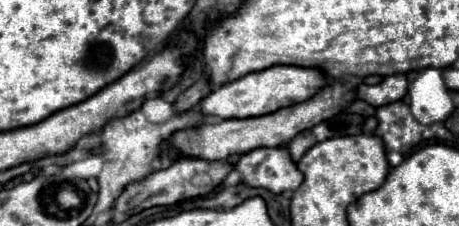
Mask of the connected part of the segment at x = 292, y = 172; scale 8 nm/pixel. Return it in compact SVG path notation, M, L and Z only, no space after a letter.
M255 148L231 158L231 164L241 174L243 184L261 186L273 194L297 190L303 182L303 174L287 148Z

